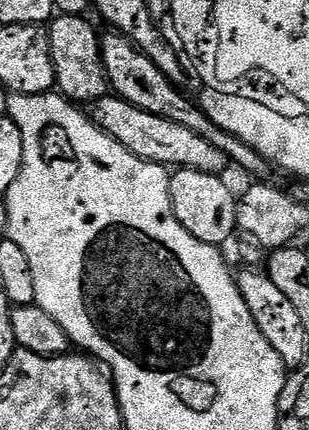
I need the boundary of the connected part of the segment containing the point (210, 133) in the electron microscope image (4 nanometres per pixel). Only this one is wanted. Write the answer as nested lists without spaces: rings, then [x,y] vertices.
[[[108,32],[108,35],[105,33],[101,37],[100,48],[103,52],[104,71],[107,72],[109,87],[117,97],[127,100],[135,107],[142,108],[143,111],[150,112],[151,115],[174,120],[174,124],[182,124],[182,128],[190,128],[190,132],[198,132],[198,136],[210,140],[210,144],[214,144],[214,148],[222,148],[222,152],[226,152],[229,163],[236,165],[237,162],[246,173],[256,177],[253,179],[267,179],[264,177],[267,176],[268,170],[270,171],[270,163],[261,154],[254,152],[254,148],[242,144],[242,140],[238,140],[230,132],[218,128],[200,111],[199,105],[193,99],[191,102],[179,90],[181,87],[177,83],[171,82],[146,55],[137,50],[128,38],[115,32]]]

